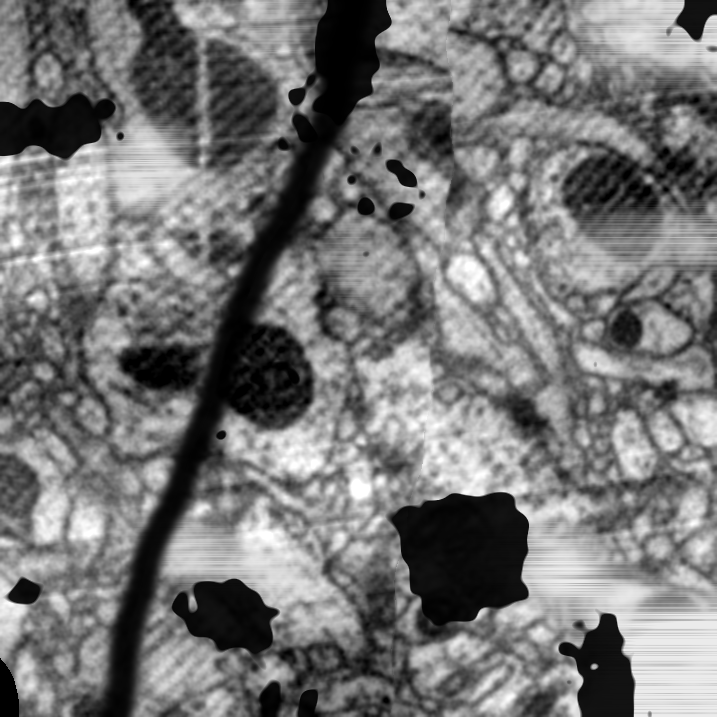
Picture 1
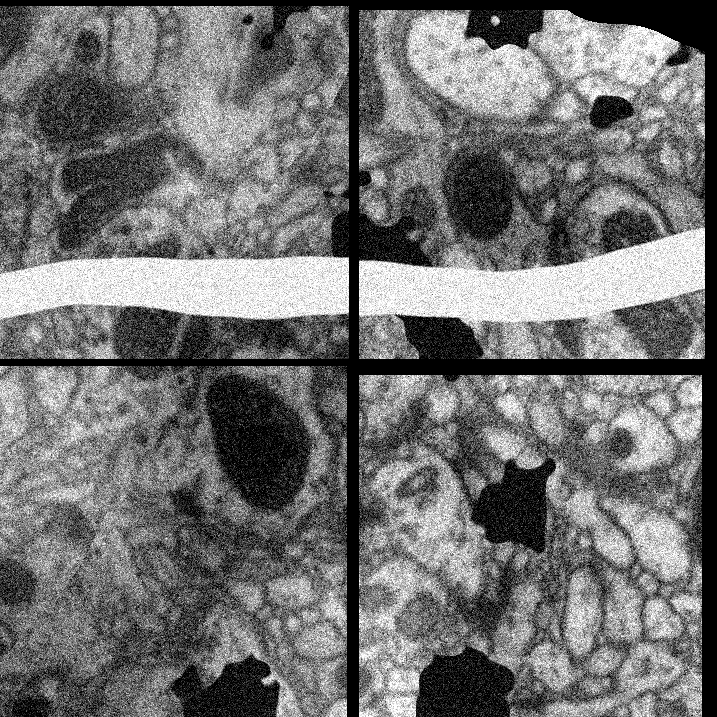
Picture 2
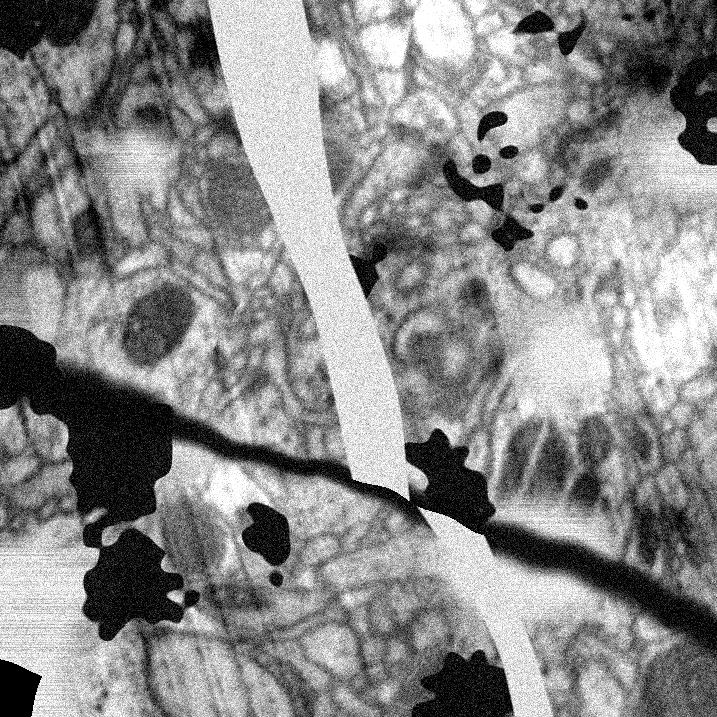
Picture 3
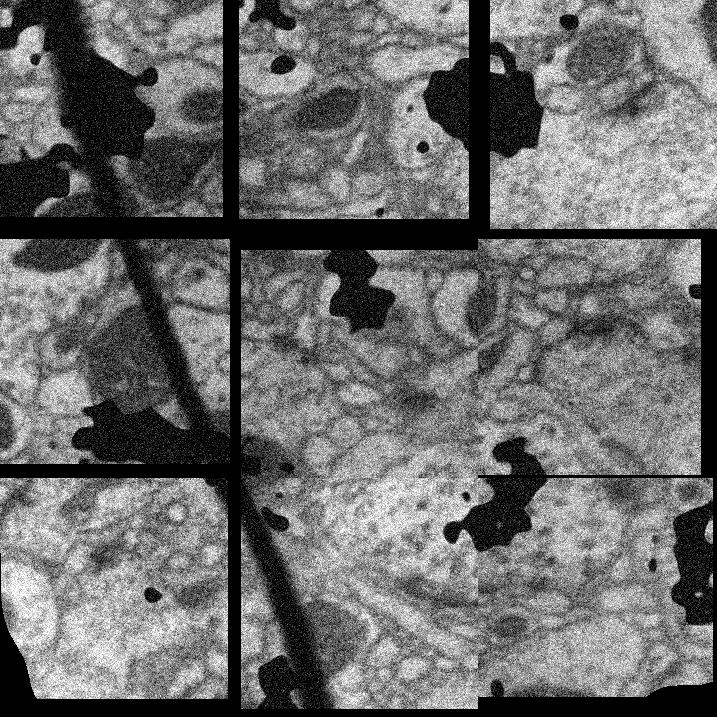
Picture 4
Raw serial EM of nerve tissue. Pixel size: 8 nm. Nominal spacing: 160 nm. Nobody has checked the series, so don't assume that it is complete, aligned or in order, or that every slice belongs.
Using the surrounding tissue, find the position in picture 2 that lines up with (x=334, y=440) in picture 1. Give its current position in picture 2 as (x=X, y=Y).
(x=310, y=526)

